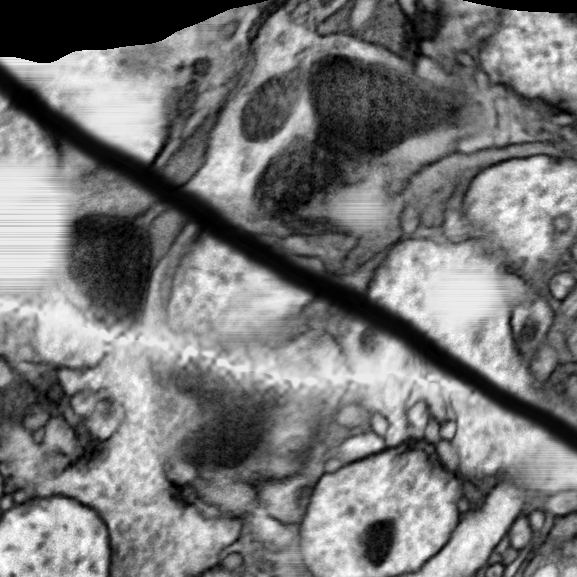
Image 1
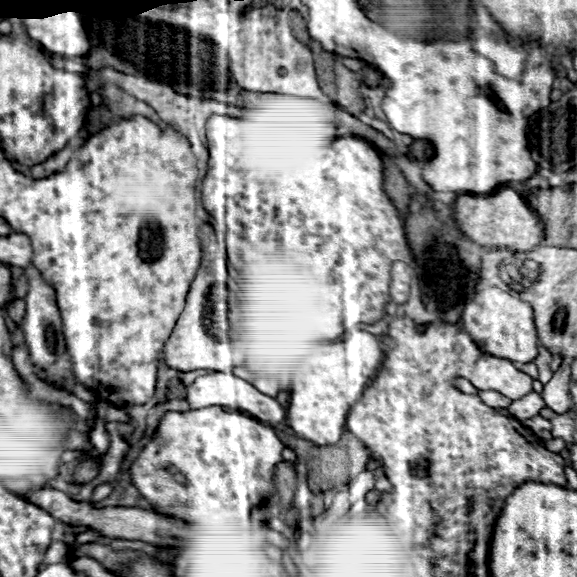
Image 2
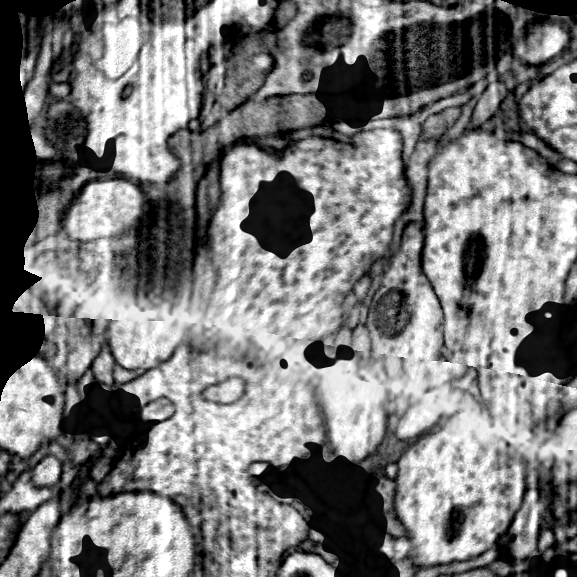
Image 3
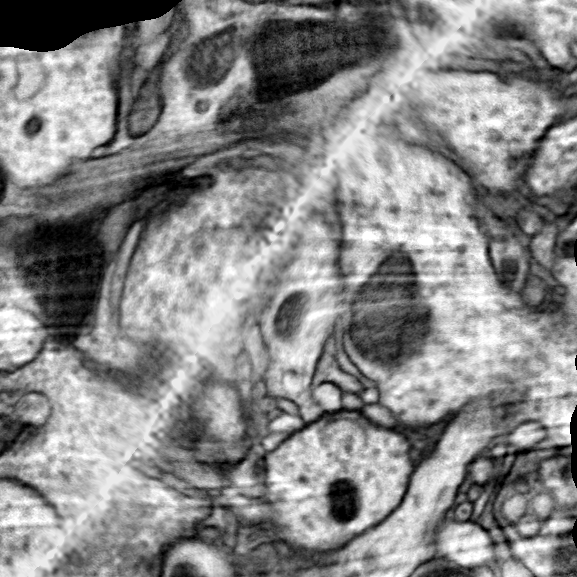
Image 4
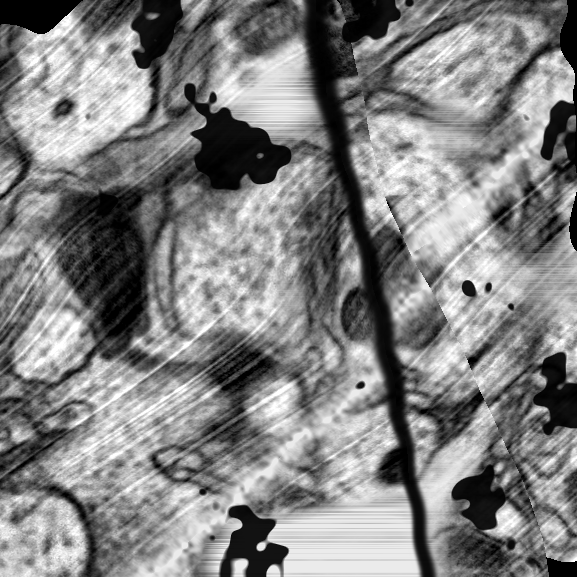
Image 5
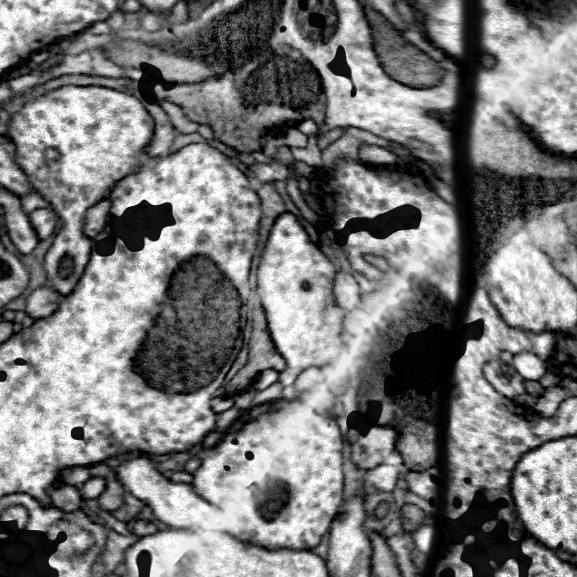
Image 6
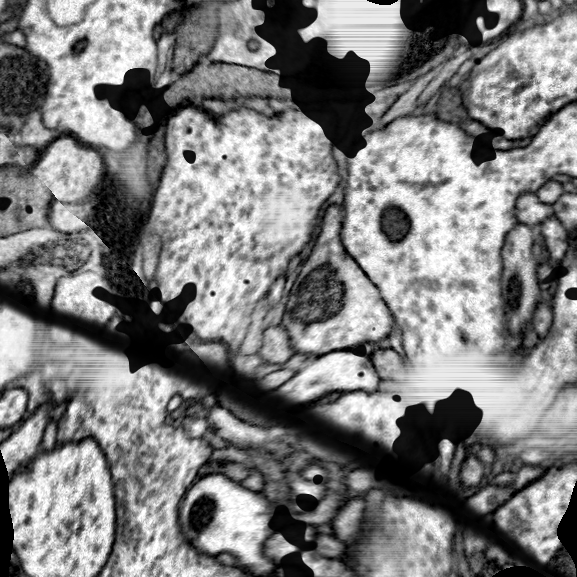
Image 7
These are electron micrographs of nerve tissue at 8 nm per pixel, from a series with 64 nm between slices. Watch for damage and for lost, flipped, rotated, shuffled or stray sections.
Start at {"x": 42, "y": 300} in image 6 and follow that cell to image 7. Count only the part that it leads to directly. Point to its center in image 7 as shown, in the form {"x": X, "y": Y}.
{"x": 544, "y": 319}

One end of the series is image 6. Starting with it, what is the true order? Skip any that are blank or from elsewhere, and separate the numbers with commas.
6, 1, 4, 5, 3, 7, 2

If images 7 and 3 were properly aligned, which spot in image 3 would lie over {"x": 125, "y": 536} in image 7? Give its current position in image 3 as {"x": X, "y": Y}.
{"x": 211, "y": 571}

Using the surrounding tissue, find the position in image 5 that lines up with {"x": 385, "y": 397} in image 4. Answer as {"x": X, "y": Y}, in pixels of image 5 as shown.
{"x": 422, "y": 385}

